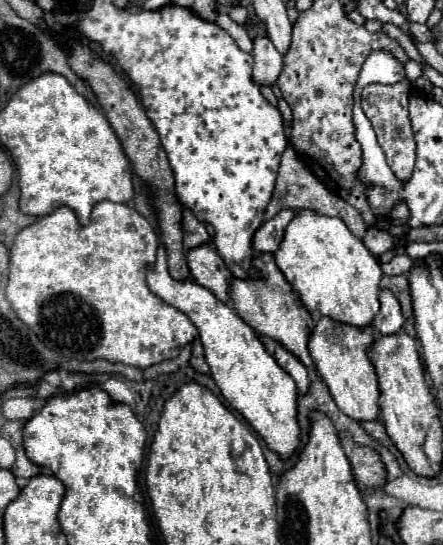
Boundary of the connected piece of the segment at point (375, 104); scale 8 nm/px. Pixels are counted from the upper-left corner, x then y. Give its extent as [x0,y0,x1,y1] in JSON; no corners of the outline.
[362,78,416,182]

